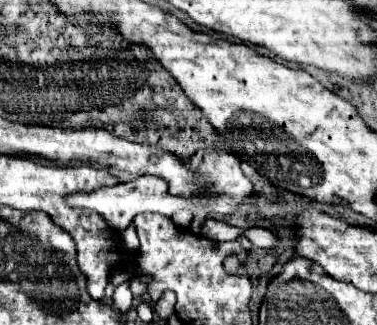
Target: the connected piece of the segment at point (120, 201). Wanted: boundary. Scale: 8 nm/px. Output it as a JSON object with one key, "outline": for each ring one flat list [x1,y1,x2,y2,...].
{"outline":[[141,175,131,183,121,183,115,187,103,187,99,191,93,191,91,195,69,195,67,203,75,205,75,207,89,207,93,211,99,211,107,223,111,223,111,227,115,231,125,231,129,227,129,223,139,215,149,210,157,211,167,215,167,210,174,207,183,207,185,199,169,195,169,183,161,177,151,177,151,175]]}

